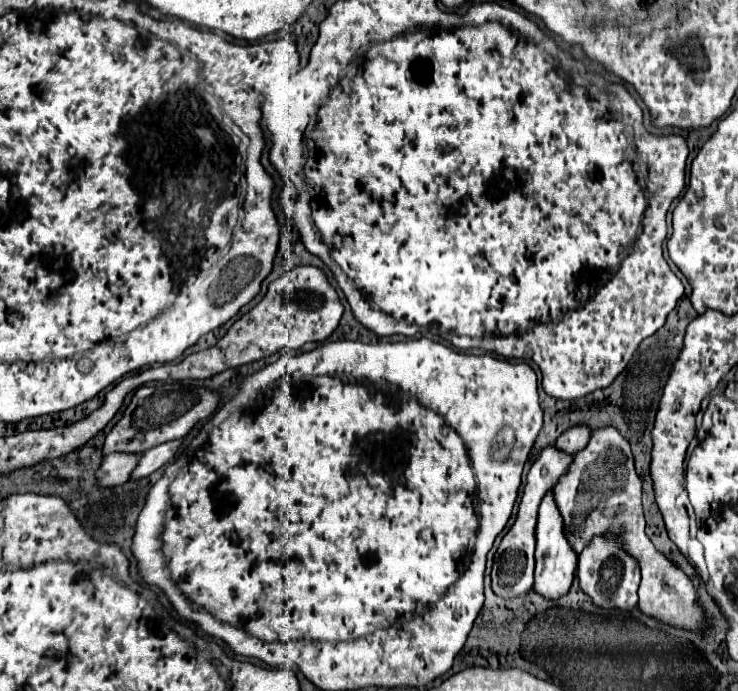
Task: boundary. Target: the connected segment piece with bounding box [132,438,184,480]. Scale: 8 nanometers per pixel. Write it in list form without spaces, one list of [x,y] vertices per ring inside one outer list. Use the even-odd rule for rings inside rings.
[[[180,438],[180,440],[172,440],[172,442],[166,442],[166,444],[162,444],[162,446],[154,446],[154,448],[146,450],[146,452],[142,454],[142,458],[140,458],[140,464],[138,464],[136,470],[132,472],[132,478],[134,478],[134,480],[144,478],[144,476],[152,474],[154,470],[166,466],[166,464],[176,456],[176,452],[182,448],[182,444],[184,444],[184,440]]]

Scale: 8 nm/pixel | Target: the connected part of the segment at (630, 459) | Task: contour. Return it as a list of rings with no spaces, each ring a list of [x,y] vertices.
[[[600,428],[590,434],[588,444],[574,454],[568,472],[560,478],[554,488],[556,504],[564,518],[564,532],[572,548],[580,554],[584,544],[596,534],[604,534],[610,528],[622,528],[620,542],[624,550],[630,552],[640,562],[642,582],[640,582],[640,602],[638,608],[666,624],[700,630],[704,622],[702,608],[696,602],[696,590],[690,578],[678,570],[670,560],[666,560],[644,534],[644,514],[642,514],[642,480],[634,468],[634,456],[628,440],[614,428]]]

